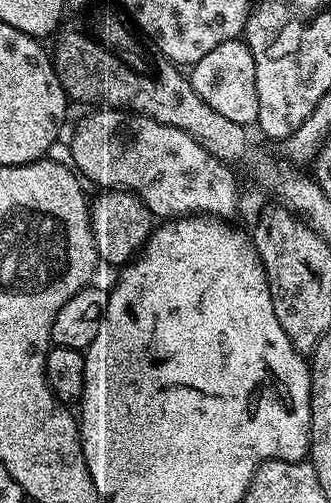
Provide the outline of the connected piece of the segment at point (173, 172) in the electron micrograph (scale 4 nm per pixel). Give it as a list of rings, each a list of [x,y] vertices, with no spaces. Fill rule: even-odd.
[[[112,107],[102,108],[100,111],[93,111],[81,126],[73,133],[73,142],[69,145],[69,153],[73,156],[71,165],[74,170],[86,182],[94,181],[97,185],[102,185],[101,189],[105,191],[110,190],[125,190],[129,193],[133,193],[146,205],[157,219],[182,219],[190,215],[208,215],[213,219],[227,219],[225,217],[233,217],[237,213],[237,181],[234,170],[228,165],[224,165],[219,159],[215,159],[215,155],[211,155],[204,147],[199,144],[195,139],[191,139],[191,135],[187,135],[187,131],[183,131],[179,127],[171,127],[170,125],[164,125],[154,119],[154,117],[142,117],[135,113],[128,111],[122,111],[120,109],[114,109]]]

